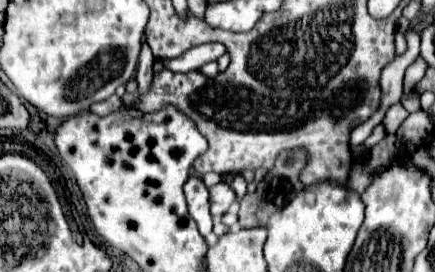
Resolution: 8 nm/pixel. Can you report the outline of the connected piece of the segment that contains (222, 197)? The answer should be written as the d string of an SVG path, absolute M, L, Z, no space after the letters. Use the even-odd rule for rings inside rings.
M218 182L216 186L210 188L210 212L212 216L222 216L228 212L228 208L232 206L236 194L234 190L228 186L228 182Z

